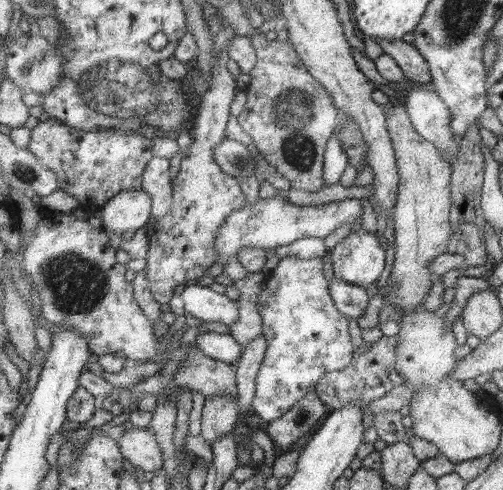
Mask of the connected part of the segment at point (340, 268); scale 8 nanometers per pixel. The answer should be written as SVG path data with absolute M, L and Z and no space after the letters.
M362 228L356 233L350 233L348 237L332 247L330 252L335 276L332 279L331 294L335 297L336 306L348 318L358 319L365 314L366 306L371 299L366 293L366 287L378 281L380 274L386 268L386 253L380 247L378 237Z

